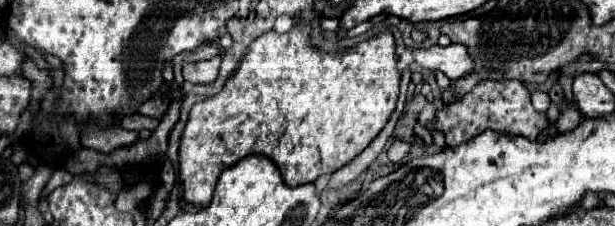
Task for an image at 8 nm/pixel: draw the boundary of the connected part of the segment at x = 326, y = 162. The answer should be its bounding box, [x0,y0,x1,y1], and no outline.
[180,24,400,208]

